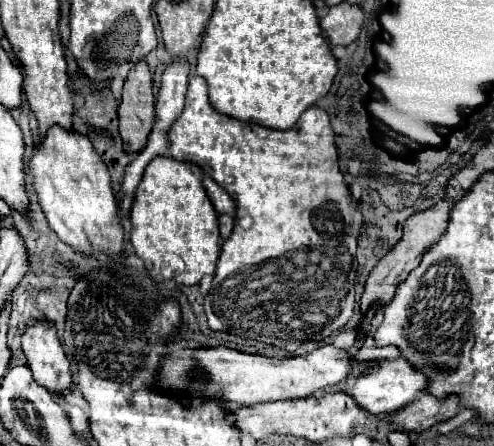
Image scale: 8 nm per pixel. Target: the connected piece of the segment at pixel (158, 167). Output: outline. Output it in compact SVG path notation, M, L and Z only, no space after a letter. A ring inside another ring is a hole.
M157 156L145 168L143 180L131 208L131 244L145 262L155 282L173 280L193 286L205 274L213 274L221 250L217 212L203 186L203 168L193 162L179 162L171 156Z

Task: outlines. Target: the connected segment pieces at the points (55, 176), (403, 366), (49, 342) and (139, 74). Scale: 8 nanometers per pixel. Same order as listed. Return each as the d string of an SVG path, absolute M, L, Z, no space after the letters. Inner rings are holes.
M53 124L45 134L37 136L33 156L29 158L29 172L41 210L45 212L51 230L63 242L83 254L105 252L113 256L115 252L119 254L125 250L109 172L85 134Z
M381 358L381 360L373 360L369 366L373 366L371 372L363 372L361 368L361 372L357 372L357 378L353 382L335 386L335 390L343 390L349 396L353 396L353 400L369 414L391 416L393 412L399 412L401 408L405 408L405 404L411 404L417 398L417 394L427 392L429 378L405 358L395 358L395 360Z
M35 318L21 336L21 348L33 378L51 392L65 392L71 388L69 360L57 336L53 322Z
M137 62L125 80L123 100L119 104L119 134L127 152L139 152L155 120L155 98L151 92L153 72L147 62Z

